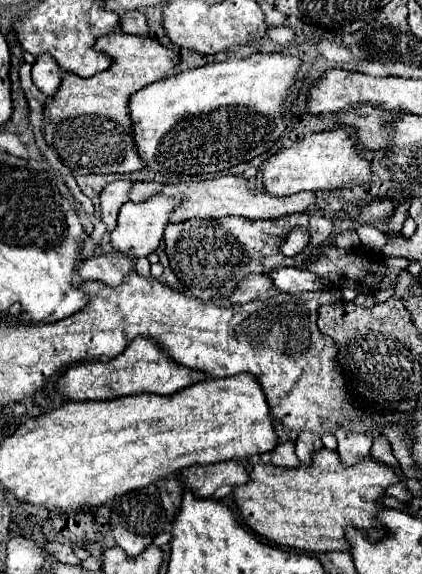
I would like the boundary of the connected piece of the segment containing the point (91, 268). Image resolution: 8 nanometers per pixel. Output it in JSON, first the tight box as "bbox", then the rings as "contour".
{"bbox":[79,253,133,285],"contour":[[[111,253],[111,255],[101,255],[101,257],[91,257],[79,265],[79,277],[83,281],[101,281],[105,285],[119,285],[129,273],[133,271],[133,265],[129,257]]]}

